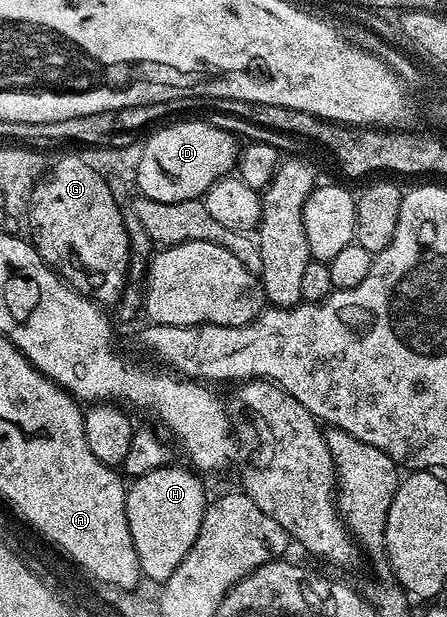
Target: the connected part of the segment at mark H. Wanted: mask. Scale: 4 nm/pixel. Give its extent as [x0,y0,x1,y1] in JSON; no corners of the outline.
[126,463,208,577]

